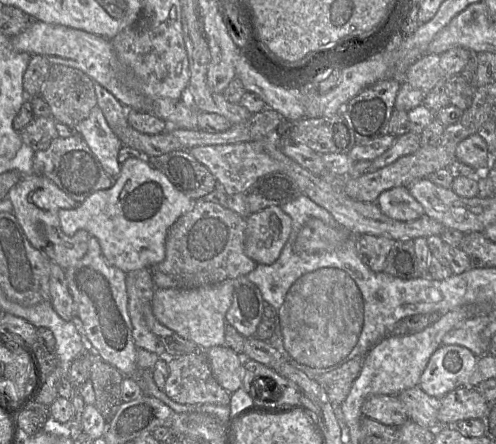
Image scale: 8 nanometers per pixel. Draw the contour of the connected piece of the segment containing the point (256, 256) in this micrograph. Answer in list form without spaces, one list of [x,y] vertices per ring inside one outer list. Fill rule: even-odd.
[[[272,206],[247,216],[245,255],[257,265],[271,265],[289,239],[292,221],[280,207]]]

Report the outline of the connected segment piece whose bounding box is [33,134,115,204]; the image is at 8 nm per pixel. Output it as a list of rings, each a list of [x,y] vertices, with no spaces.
[[[79,134],[67,138],[57,136],[46,150],[35,152],[33,174],[50,179],[77,204],[81,204],[99,190],[111,188],[115,181],[105,173],[100,162]]]

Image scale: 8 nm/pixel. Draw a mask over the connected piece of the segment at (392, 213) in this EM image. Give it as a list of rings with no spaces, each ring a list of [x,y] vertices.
[[[396,187],[382,192],[375,202],[386,216],[401,222],[422,217],[422,205],[410,194],[407,187]]]

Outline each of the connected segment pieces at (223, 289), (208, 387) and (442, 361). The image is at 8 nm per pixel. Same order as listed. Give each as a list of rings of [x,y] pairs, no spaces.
[[[233,281],[191,290],[155,289],[151,302],[152,312],[161,325],[203,350],[208,350],[225,344],[225,315],[231,306],[232,294]]]
[[[193,353],[178,357],[167,357],[169,375],[164,393],[174,402],[182,405],[213,404],[229,406],[231,394],[216,381],[205,353]]]
[[[441,345],[430,357],[418,386],[428,395],[442,398],[467,385],[478,357],[459,345]]]

